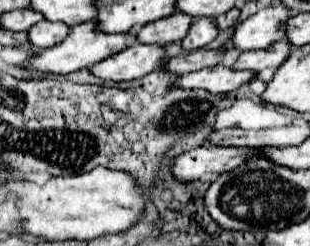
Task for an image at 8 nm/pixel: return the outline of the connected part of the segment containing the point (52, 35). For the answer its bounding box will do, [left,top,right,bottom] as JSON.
[28,21,70,51]

